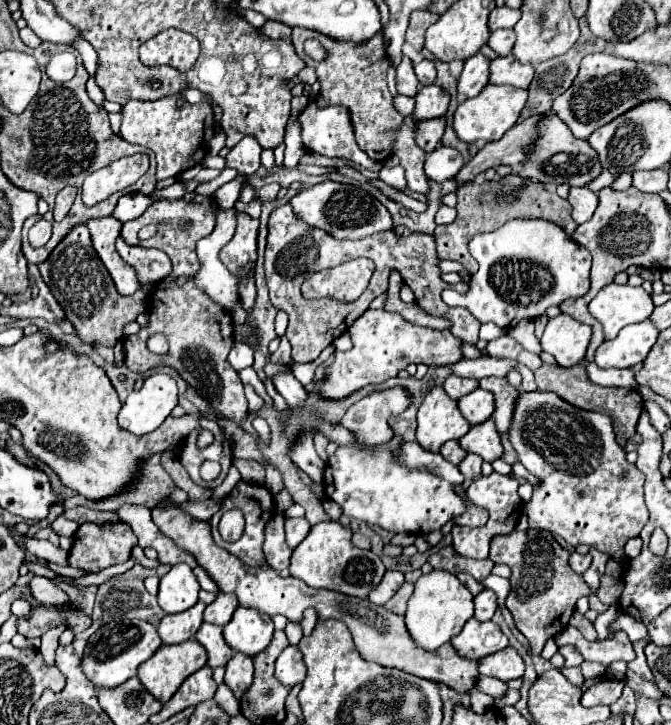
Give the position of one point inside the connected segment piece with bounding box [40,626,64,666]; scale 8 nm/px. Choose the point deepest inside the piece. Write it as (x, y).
(49, 644)

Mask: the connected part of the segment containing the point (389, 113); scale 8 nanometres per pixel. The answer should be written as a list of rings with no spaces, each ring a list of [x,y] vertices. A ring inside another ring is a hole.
[[[292,28],[292,42],[294,42],[296,54],[302,56],[306,66],[312,66],[318,74],[318,80],[322,84],[318,98],[324,102],[324,104],[318,104],[318,106],[332,106],[332,104],[346,106],[350,110],[350,116],[352,116],[352,126],[354,126],[358,146],[376,162],[382,162],[384,158],[388,158],[392,154],[392,148],[390,148],[390,140],[384,136],[384,132],[390,126],[398,126],[398,122],[404,120],[404,118],[394,110],[392,94],[386,86],[388,56],[386,56],[386,50],[384,50],[382,32],[374,34],[366,42],[354,44],[354,42],[348,42],[348,40],[328,38],[326,34],[316,32],[316,30]],[[306,38],[320,40],[320,44],[328,52],[328,58],[324,62],[314,62],[304,54],[302,44],[304,44]]]

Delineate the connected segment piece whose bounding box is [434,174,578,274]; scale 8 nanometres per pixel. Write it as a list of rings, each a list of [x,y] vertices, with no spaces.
[[[508,174],[496,182],[484,180],[482,184],[478,184],[478,182],[462,184],[456,190],[456,196],[458,196],[456,220],[452,224],[436,226],[436,230],[434,230],[436,252],[440,258],[450,258],[450,260],[460,262],[470,274],[476,274],[478,262],[468,252],[468,242],[478,232],[492,232],[492,230],[500,228],[502,224],[506,224],[508,220],[514,220],[514,218],[544,218],[544,220],[550,220],[558,226],[562,226],[562,230],[568,236],[572,236],[574,230],[578,228],[578,224],[570,216],[572,206],[566,198],[560,198],[556,192],[550,192],[540,182],[532,182],[532,180],[522,178],[518,174]]]

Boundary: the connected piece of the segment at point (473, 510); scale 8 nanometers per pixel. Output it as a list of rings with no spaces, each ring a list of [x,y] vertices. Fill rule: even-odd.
[[[466,500],[466,512],[460,514],[460,516],[456,516],[456,518],[454,518],[454,524],[482,526],[482,524],[486,524],[486,520],[488,520],[488,512],[482,510],[482,508],[478,508],[478,506],[474,506],[474,504],[470,504],[470,502]]]

